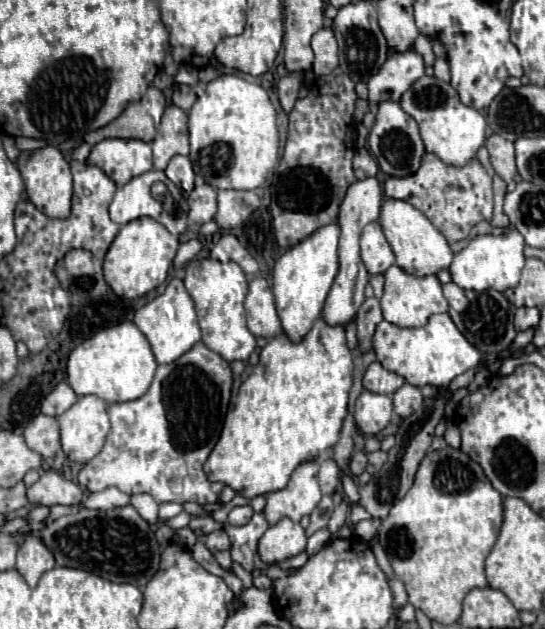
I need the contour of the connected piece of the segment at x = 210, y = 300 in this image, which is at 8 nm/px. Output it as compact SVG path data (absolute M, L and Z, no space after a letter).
M196 259L186 267L184 285L194 299L206 347L222 355L226 361L246 361L256 347L256 337L246 327L244 297L248 291L248 277L244 271L234 261L220 263L214 259Z

